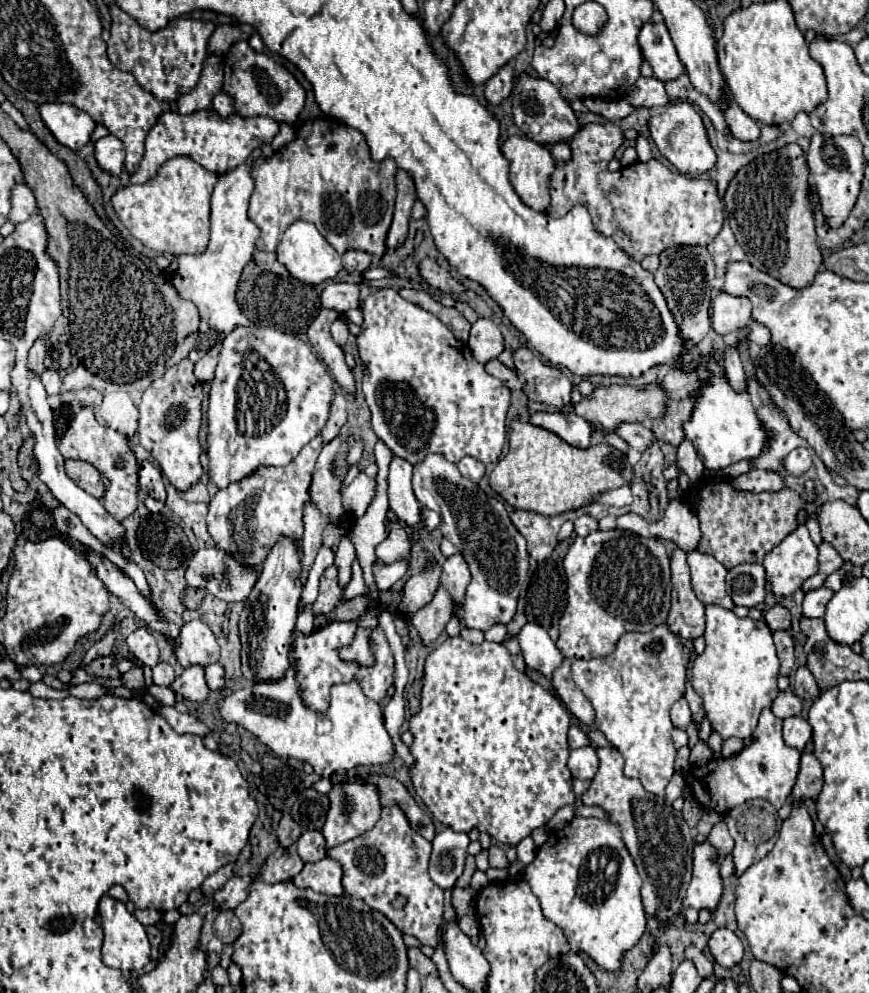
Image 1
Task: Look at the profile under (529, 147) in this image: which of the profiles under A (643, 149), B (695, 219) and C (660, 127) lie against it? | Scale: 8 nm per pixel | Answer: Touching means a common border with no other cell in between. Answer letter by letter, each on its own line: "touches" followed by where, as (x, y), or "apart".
A: apart
B: touches (549, 187)
C: apart

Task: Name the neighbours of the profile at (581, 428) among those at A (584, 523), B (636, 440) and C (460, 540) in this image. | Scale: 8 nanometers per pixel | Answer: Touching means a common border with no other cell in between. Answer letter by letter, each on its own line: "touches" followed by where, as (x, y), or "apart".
A: apart
B: apart
C: apart

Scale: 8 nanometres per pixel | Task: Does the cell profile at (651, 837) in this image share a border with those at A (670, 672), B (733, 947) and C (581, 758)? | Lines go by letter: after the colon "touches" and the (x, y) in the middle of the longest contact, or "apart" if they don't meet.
A: touches (634, 777)
B: apart
C: touches (598, 764)

